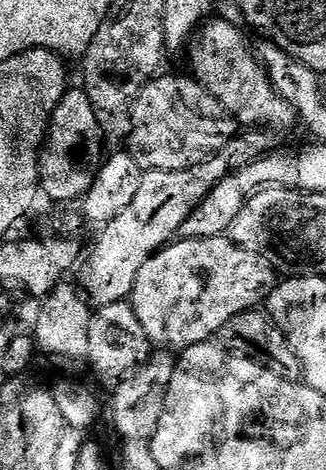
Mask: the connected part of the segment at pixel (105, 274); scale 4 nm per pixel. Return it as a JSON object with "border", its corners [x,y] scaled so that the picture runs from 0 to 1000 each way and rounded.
{"border":[[[770,274],[755,283],[724,285],[718,296],[702,298],[678,321],[638,328],[604,351],[580,360],[543,360],[540,364],[469,364],[454,362],[433,385],[433,402],[420,402],[405,432],[380,445],[362,462],[347,462],[313,485],[304,511],[267,551],[267,611],[264,626],[282,647],[319,653],[337,645],[371,645],[399,638],[408,623],[408,606],[420,598],[420,581],[433,581],[433,564],[457,555],[482,536],[500,532],[515,517],[546,502],[555,479],[617,436],[617,428],[638,411],[660,400],[684,379],[709,364],[730,364],[733,357],[770,347],[779,338],[798,338],[804,330],[822,328],[819,296],[804,277]]]}

